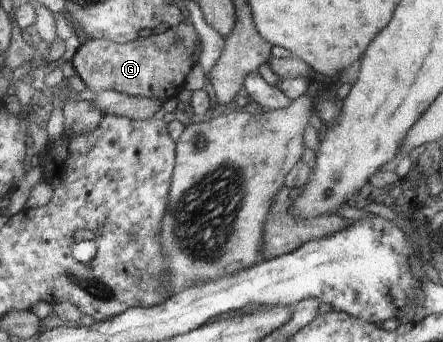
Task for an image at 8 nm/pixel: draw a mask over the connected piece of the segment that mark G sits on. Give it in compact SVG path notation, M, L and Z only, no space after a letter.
M187 20L162 34L153 33L126 44L109 42L104 38L88 39L82 42L66 68L85 81L91 94L110 90L165 102L177 97L184 88L188 73L196 65L194 54L198 42L199 36Z

